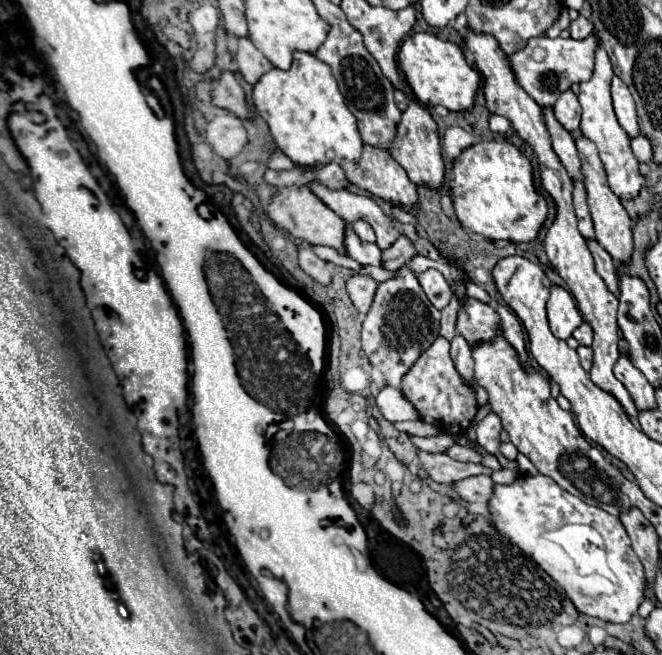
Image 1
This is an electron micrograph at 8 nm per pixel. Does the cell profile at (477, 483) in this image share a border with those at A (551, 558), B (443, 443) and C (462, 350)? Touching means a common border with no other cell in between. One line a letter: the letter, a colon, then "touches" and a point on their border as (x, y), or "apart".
A: touches (491, 494)
B: apart
C: apart

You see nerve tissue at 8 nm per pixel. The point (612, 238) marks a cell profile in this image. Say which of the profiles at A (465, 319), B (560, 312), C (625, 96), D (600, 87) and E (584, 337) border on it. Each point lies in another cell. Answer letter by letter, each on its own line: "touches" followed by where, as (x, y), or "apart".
A: apart
B: apart
C: apart
D: touches (602, 163)
E: apart

